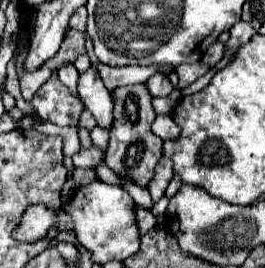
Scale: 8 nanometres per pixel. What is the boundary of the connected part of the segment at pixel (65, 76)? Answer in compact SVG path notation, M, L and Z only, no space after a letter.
M65 63L65 67L59 67L57 75L59 75L59 79L73 91L73 95L79 97L79 95L77 95L77 79L79 79L79 73L77 73L75 65L73 65L73 63Z

